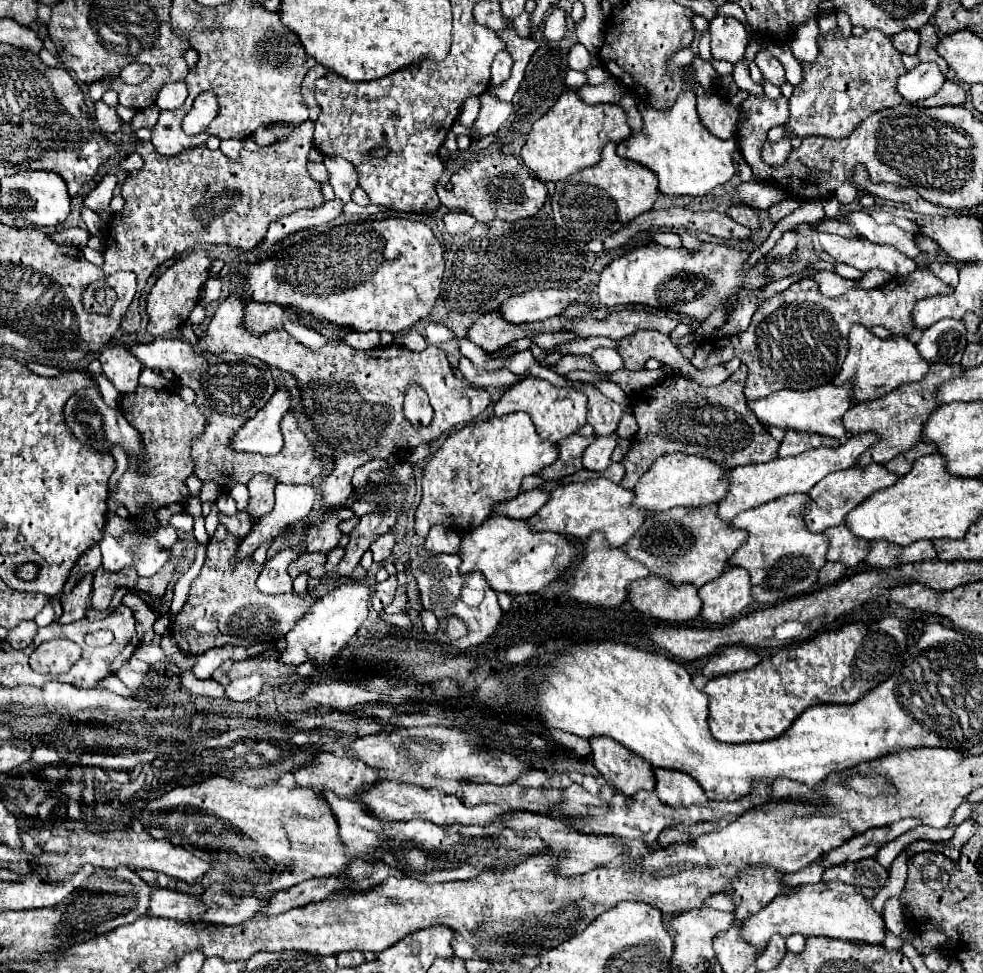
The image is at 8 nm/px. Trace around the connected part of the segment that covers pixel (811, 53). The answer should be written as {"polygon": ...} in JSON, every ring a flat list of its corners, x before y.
{"polygon":[[814,17,806,19,798,31,794,33,794,39,790,43,792,53,796,59,800,61,812,61,818,55,818,45,816,45,816,37,818,37,820,29,818,29,818,21]]}

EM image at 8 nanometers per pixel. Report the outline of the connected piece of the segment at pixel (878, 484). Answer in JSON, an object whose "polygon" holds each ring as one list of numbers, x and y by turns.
{"polygon":[[870,463,866,467,850,467,850,469,844,469,844,471,836,471,832,475,826,475,808,493,810,499,812,499,812,503,810,503,810,509,808,509,806,517,804,517,804,521,808,523,808,529,812,529,814,533,824,533,828,527,842,525,844,519,846,519,846,515,854,507,858,507,872,493,876,493,876,491,880,491,884,487,894,485,898,479,900,477,896,473,890,473,884,465,876,465,876,463]]}

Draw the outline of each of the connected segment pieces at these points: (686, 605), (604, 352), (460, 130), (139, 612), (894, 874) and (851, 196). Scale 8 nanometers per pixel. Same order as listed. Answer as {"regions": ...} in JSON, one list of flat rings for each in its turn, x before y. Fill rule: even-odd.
{"regions":[[[658,575,634,581,628,587,628,599,634,609,642,611,644,615,670,623,692,621,700,615,702,609,698,587,690,583,676,587,668,579]],[[596,349,594,353,592,353,592,359,594,359,594,363,604,371,604,373,614,373,614,371,620,371,620,369,624,369,624,359,620,357,620,353,618,351,614,351,614,349]],[[480,95,482,99,482,107,480,113,474,121,472,127,464,127,460,121,456,121,452,125,452,133,456,137,460,135,468,135,472,137,472,133,478,133,478,137,486,137,490,133,496,133,498,127,508,119,508,115,512,113,512,105,510,103,500,103,500,99,492,99,492,95]],[[128,593,128,595,122,599,122,603,124,603,126,607,130,607,132,613,134,613,134,617,140,621,140,633,138,633,138,637,140,637,142,641,150,643,152,637,154,637,152,625,154,625,154,621,156,621,156,613,154,613,138,595,134,595,134,593]],[[900,851,900,855,894,859,894,863,892,863,892,867,890,867,890,877,888,877,888,881,886,881,886,887,872,899,874,909,882,911,888,897,902,893,904,883,906,883,906,861,908,861,906,851]],[[840,185,838,189,836,189,836,199,840,201,840,203,852,203,854,199,858,197,858,193,856,193,856,189,852,187,852,185]]]}

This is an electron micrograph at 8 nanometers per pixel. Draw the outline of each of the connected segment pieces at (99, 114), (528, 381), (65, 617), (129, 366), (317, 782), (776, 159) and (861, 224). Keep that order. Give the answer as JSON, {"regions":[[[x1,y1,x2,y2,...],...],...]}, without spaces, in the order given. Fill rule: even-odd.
{"regions":[[[102,101,96,103,96,121,104,133,118,133,122,129,122,121,120,121,116,109,104,105]],[[526,377,522,381,514,383,500,397,500,401,494,405,494,415,500,417,506,413,524,411,532,417,536,431,542,439,546,439,550,443,558,443,560,439,576,433,586,423,586,405,588,405,588,397,574,387,554,387,552,383,548,383,544,379]],[[86,573,70,593,60,593,52,597,52,605,56,611,56,619,54,619,56,623,66,625,66,623,72,623,84,617,86,603,92,591,92,577,94,573]],[[124,345,106,347,98,359,102,363,104,375,112,381,112,385,122,395,136,391,138,375,142,371,142,367,140,367,140,363,136,363,136,359,132,359,132,355,128,355,128,349]],[[316,751,308,765,294,771,294,779,300,787,332,791,340,797,354,799,362,789,378,781,378,773,350,755,334,757,328,751]],[[766,141,764,151,762,151,762,159,764,159,764,163,768,163,768,165,780,165,780,163,786,163,788,155,790,155,790,153,782,153,782,141,778,141,778,143]],[[866,211,850,213,848,221,852,221,856,225,856,229,860,231,860,235,864,235,872,243,892,245,892,247,896,247,900,253,904,253,910,259,916,259,920,255,920,249,914,243,914,235,902,231,896,225,878,225,872,219,872,215,866,213]]]}

